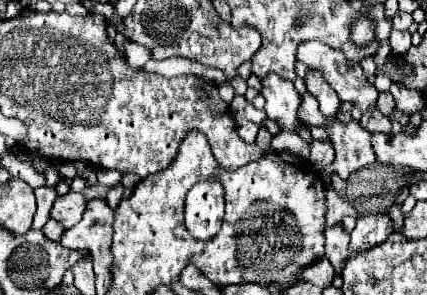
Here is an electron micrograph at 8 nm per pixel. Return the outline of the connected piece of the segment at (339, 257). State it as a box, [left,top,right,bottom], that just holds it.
[325,224,349,274]

